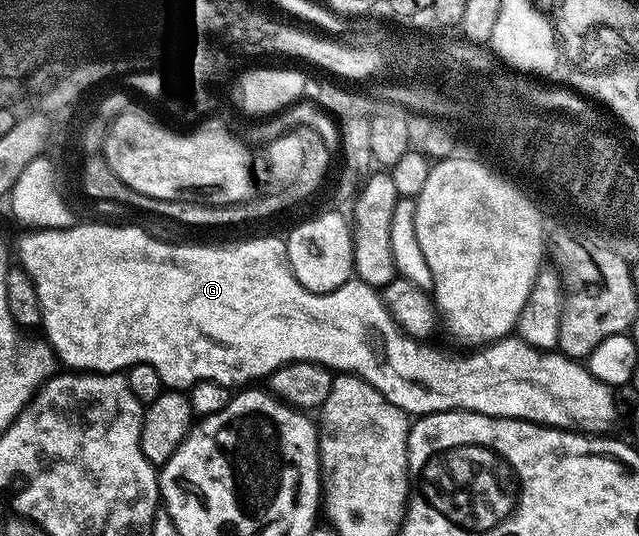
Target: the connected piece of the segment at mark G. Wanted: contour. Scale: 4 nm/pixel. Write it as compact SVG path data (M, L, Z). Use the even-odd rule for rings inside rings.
M94 220L95 222L85 222L80 224L74 224L68 226L65 230L39 230L36 228L30 229L25 232L25 235L17 242L17 254L21 257L19 262L20 269L27 272L27 276L35 284L35 292L39 296L39 304L41 305L41 325L40 329L45 330L44 337L47 339L50 346L53 348L53 353L57 355L57 361L62 367L68 368L73 372L88 372L90 374L116 374L118 372L128 371L130 366L139 364L151 364L151 368L155 368L155 372L159 372L161 377L162 387L170 390L184 391L186 388L192 388L196 382L218 382L224 386L230 388L241 388L246 384L253 384L256 378L261 380L268 379L270 374L277 371L280 366L286 366L292 362L318 362L320 366L328 366L330 370L334 372L348 372L351 374L358 374L363 380L367 380L367 384L371 384L379 392L383 392L383 396L387 396L387 400L391 400L391 404L395 404L395 408L405 411L410 416L420 416L423 414L438 414L439 412L447 412L448 410L470 410L476 414L486 414L492 418L518 418L524 422L539 422L543 426L554 426L556 430L576 430L582 434L592 434L594 436L604 435L613 426L613 421L617 418L617 406L613 403L614 391L610 387L602 384L599 379L595 376L591 376L591 372L586 368L580 361L569 358L566 354L560 352L554 352L551 350L537 350L531 344L527 344L522 338L516 336L510 336L507 338L498 338L496 342L490 342L482 345L480 348L473 348L470 354L456 354L453 350L444 350L441 346L432 346L432 341L422 340L420 338L413 338L412 335L406 334L401 329L400 324L397 323L391 316L391 312L385 307L385 299L374 287L367 285L365 282L359 282L356 280L350 280L342 284L339 288L335 288L330 294L316 294L311 292L307 288L303 288L303 284L299 284L299 280L293 275L293 269L289 266L289 257L285 251L284 241L279 237L277 238L249 238L246 242L233 242L230 246L176 246L173 242L160 242L157 238L152 238L145 230L140 230L137 226L104 226L106 224L101 220Z

